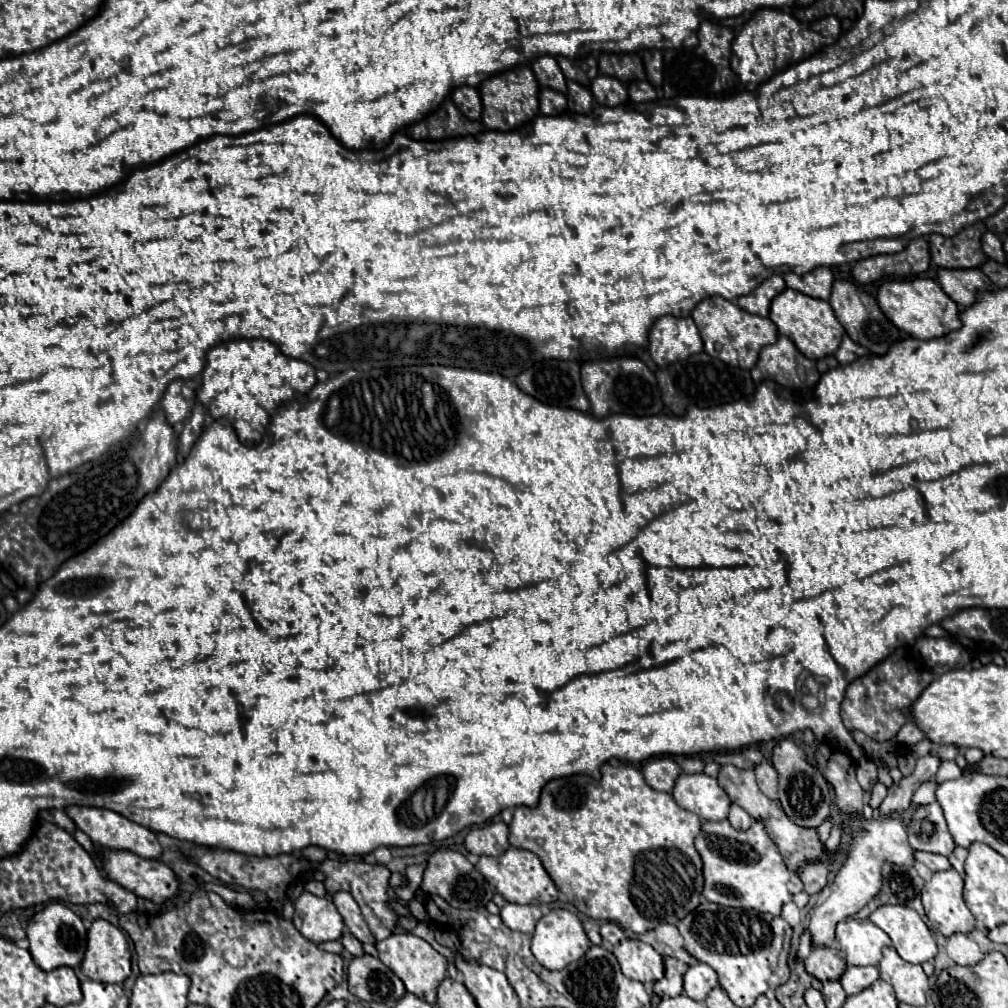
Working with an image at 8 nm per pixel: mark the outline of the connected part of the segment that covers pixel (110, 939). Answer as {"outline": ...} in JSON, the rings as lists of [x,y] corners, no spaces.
{"outline":[[[94,920],[88,930],[88,950],[80,970],[90,980],[122,984],[130,976],[130,946],[126,934],[108,920]]]}

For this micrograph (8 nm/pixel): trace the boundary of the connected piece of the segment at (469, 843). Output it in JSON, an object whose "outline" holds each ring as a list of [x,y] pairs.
{"outline":[[[492,822],[482,828],[472,828],[466,834],[464,846],[472,854],[486,854],[486,856],[500,856],[502,850],[510,848],[508,844],[508,826],[504,822]]]}

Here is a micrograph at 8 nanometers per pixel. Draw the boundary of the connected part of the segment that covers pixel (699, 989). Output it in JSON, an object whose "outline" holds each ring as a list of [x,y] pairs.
{"outline":[[[708,964],[690,966],[688,972],[684,974],[684,994],[698,1002],[702,1002],[716,984],[718,984],[716,972]]]}

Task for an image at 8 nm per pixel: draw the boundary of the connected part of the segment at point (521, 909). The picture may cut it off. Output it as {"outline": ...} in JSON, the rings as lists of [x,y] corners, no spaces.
{"outline":[[[506,904],[502,908],[500,916],[502,916],[504,924],[510,930],[518,930],[518,932],[524,932],[524,934],[532,934],[532,928],[536,926],[536,920],[540,920],[540,916],[542,916],[542,910],[536,904],[526,904],[526,906]]]}

